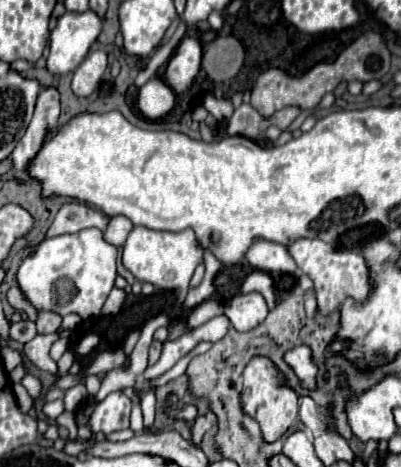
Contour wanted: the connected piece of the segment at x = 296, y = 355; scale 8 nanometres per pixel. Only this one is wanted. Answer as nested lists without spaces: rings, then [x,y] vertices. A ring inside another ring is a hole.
[[[300,344],[300,346],[294,346],[294,348],[286,350],[284,360],[294,370],[294,374],[298,376],[298,380],[300,380],[304,390],[308,390],[308,392],[316,390],[318,364],[316,364],[316,358],[314,358],[310,346]]]

